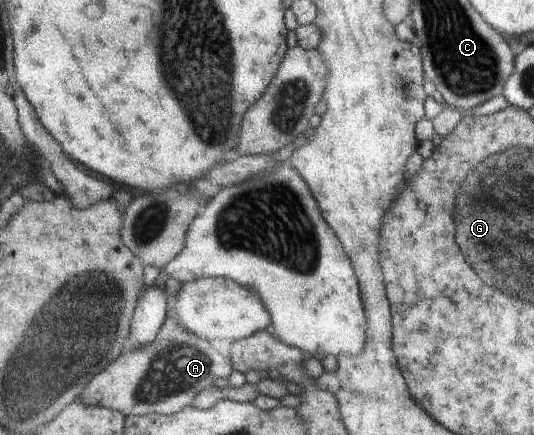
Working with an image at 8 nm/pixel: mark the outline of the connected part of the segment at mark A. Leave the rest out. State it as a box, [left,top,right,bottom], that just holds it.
[77,335,234,418]

